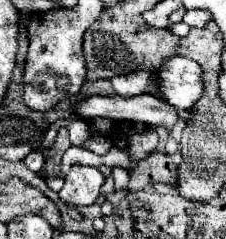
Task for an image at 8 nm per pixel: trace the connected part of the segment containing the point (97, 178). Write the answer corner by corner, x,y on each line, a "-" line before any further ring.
73,165
65,177
65,185
59,191
59,199
73,207
93,205
99,197
99,189
105,177
99,173
97,167
87,165

